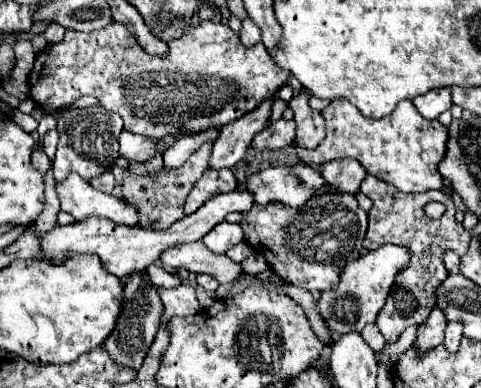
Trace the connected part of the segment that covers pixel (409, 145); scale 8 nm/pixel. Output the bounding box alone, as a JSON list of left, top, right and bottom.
[297,99,447,193]

